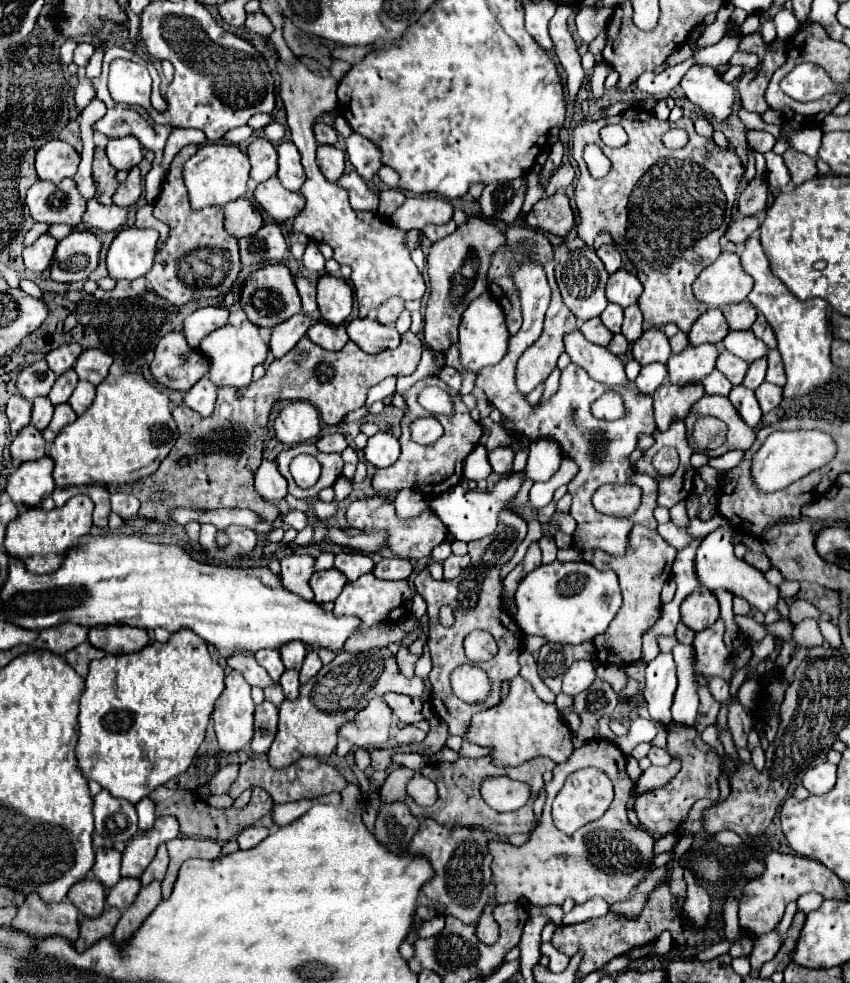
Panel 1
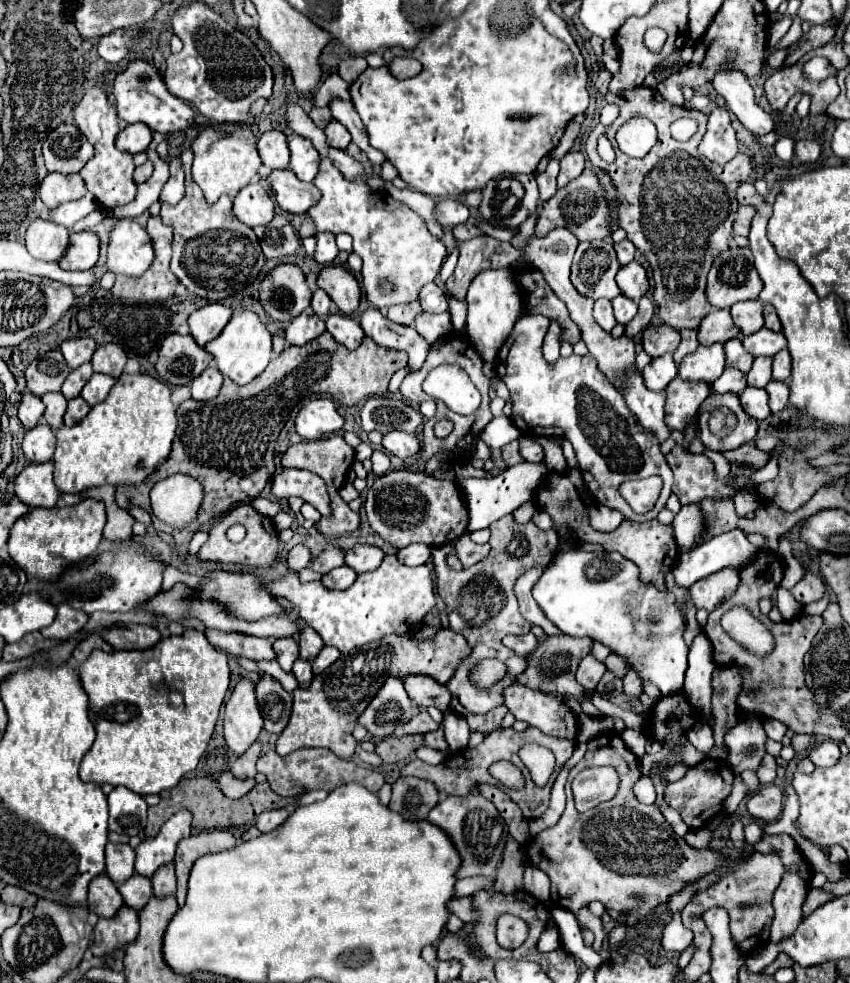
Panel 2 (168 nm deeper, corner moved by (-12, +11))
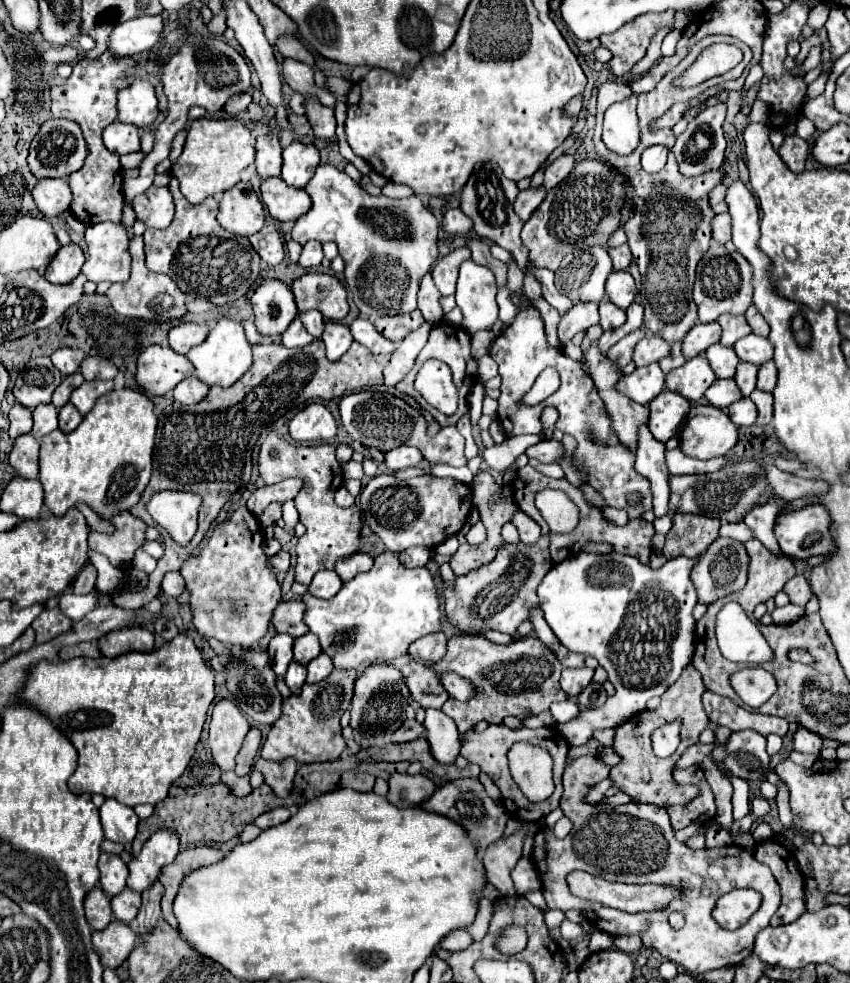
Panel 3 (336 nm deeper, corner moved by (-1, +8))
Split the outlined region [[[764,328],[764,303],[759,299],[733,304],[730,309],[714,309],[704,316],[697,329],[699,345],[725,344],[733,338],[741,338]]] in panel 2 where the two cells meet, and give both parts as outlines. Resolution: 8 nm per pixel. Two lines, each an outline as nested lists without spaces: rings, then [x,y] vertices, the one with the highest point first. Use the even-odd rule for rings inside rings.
[[[759,299],[733,304],[730,311],[733,322],[740,328],[741,337],[764,328],[764,303]]]
[[[714,309],[704,316],[697,329],[699,345],[725,344],[733,338],[741,338],[740,328],[733,322],[730,309]]]

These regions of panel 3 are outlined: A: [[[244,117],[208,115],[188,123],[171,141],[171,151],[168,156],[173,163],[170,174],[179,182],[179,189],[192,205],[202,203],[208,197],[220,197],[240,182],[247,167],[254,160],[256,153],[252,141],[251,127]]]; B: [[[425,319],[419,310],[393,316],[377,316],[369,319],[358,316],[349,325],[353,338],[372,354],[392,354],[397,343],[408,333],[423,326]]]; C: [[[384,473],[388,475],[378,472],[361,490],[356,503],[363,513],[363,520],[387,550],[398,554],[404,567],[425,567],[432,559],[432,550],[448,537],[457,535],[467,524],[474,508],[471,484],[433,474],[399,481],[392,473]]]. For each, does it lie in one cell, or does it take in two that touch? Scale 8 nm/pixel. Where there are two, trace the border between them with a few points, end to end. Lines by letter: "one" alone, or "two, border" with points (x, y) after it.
A: two, border (187, 128), (182, 145), (183, 148), (173, 163)
B: two, border (372, 319), (373, 326), (396, 344)
C: two, border (431, 550), (425, 546), (415, 545), (409, 546), (398, 554)

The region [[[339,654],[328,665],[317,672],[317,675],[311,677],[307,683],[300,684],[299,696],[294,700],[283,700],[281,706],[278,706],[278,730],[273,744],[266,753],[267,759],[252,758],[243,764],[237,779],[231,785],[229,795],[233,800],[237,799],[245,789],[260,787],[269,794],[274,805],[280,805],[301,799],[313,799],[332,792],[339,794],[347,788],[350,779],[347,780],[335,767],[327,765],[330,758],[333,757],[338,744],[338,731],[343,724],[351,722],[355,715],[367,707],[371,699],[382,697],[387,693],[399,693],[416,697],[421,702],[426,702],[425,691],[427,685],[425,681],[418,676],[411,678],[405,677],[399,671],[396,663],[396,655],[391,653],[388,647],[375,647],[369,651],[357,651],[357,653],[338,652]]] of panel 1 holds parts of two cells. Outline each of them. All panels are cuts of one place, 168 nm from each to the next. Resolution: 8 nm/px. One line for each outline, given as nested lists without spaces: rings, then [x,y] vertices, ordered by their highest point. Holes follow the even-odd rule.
[[[375,647],[357,653],[338,653],[310,681],[300,684],[300,693],[296,699],[285,699],[278,706],[277,736],[266,753],[266,760],[271,767],[282,769],[309,756],[329,760],[327,757],[333,757],[338,744],[339,729],[343,724],[351,722],[359,711],[367,707],[371,699],[393,692],[426,702],[425,681],[418,676],[407,678],[402,675],[396,663],[396,655],[388,647]]]
[[[309,756],[300,758],[292,765],[288,765],[288,767],[276,769],[271,767],[266,759],[261,757],[258,759],[252,758],[240,764],[238,777],[231,785],[228,794],[235,800],[245,789],[260,787],[260,789],[264,789],[269,794],[274,805],[299,801],[301,799],[313,799],[332,792],[340,794],[347,788],[350,779],[345,779],[335,767],[331,767],[327,763],[329,761],[325,759]]]

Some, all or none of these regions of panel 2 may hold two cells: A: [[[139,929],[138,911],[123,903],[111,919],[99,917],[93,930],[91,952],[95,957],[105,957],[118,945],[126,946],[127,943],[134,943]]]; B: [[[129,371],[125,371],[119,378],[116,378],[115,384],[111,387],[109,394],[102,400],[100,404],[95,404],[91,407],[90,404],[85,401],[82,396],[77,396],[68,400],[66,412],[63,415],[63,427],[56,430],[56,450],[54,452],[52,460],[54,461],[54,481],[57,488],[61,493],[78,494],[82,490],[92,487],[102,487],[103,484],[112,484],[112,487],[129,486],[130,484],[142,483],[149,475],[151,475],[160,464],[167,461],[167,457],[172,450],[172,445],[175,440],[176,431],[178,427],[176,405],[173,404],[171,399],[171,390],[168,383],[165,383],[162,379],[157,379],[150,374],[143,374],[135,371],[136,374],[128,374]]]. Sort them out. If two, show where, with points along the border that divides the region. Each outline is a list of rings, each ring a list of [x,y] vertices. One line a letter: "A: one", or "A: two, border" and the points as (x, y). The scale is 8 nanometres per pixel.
A: one
B: two, border (91, 407), (79, 421), (71, 426), (64, 426)

